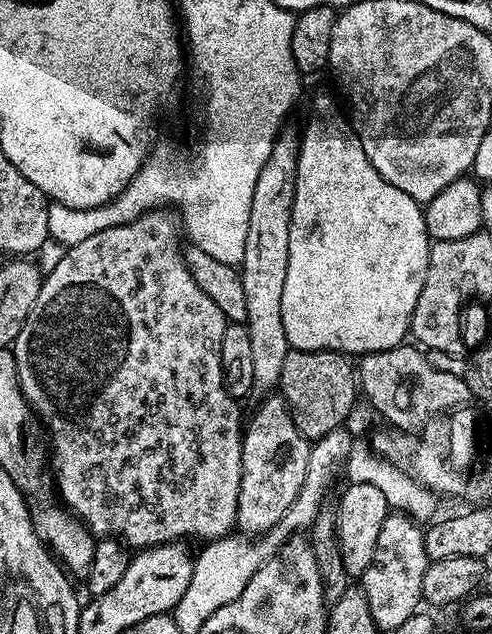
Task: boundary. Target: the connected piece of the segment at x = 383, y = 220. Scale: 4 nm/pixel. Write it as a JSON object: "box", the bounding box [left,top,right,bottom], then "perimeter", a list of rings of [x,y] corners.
{"box":[281,97,432,358],"perimeter":[[[329,97],[316,98],[315,109],[312,110],[311,116],[312,120],[304,126],[303,132],[301,128],[293,210],[289,222],[289,270],[285,270],[285,291],[281,294],[281,322],[285,322],[285,338],[294,350],[342,352],[355,358],[365,356],[368,352],[384,352],[390,348],[397,348],[408,339],[413,306],[417,306],[417,298],[421,298],[421,286],[425,286],[425,274],[429,266],[432,241],[427,234],[424,209],[420,201],[409,198],[405,190],[397,190],[397,186],[385,182],[385,178],[377,174],[373,162],[369,162],[355,129],[351,126],[350,119],[346,115],[339,116],[334,102]]]}

